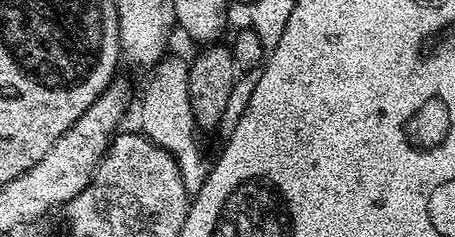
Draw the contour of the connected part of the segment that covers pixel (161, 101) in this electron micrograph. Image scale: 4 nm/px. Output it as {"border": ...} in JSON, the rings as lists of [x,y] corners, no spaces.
{"border":[[[171,53],[165,54],[151,68],[153,73],[144,89],[144,97],[140,105],[140,126],[144,133],[156,145],[170,151],[178,163],[179,173],[182,175],[183,185],[189,194],[201,189],[205,182],[209,166],[204,159],[199,145],[194,139],[196,124],[193,119],[192,108],[189,106],[189,62]]]}

